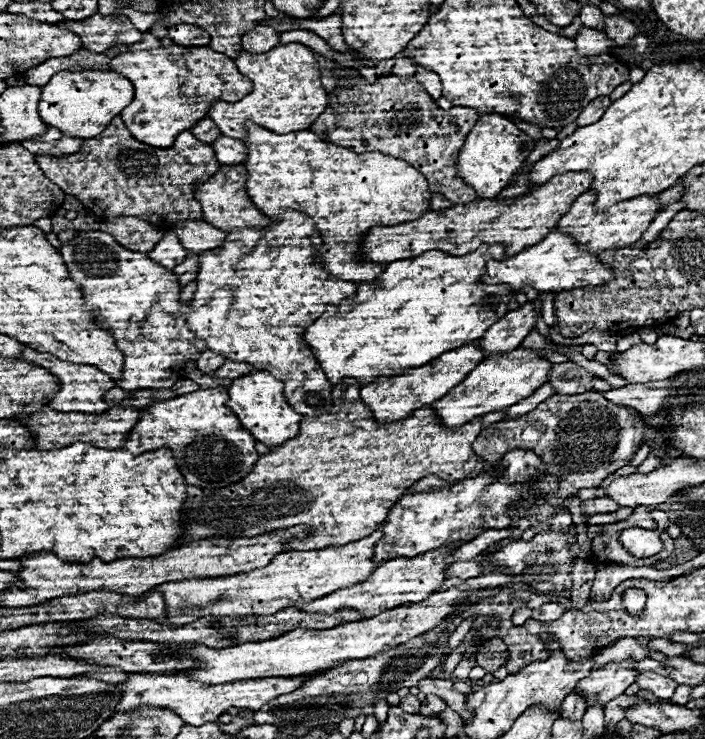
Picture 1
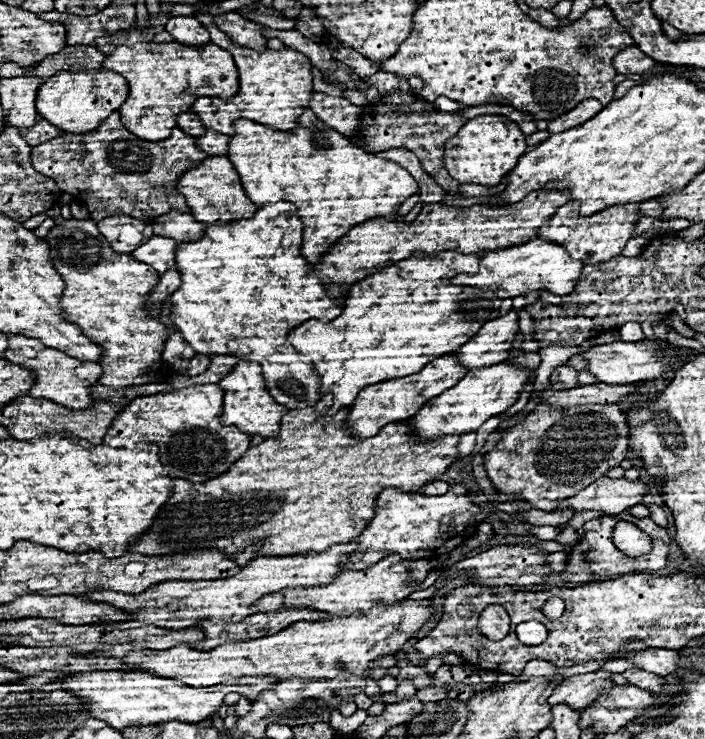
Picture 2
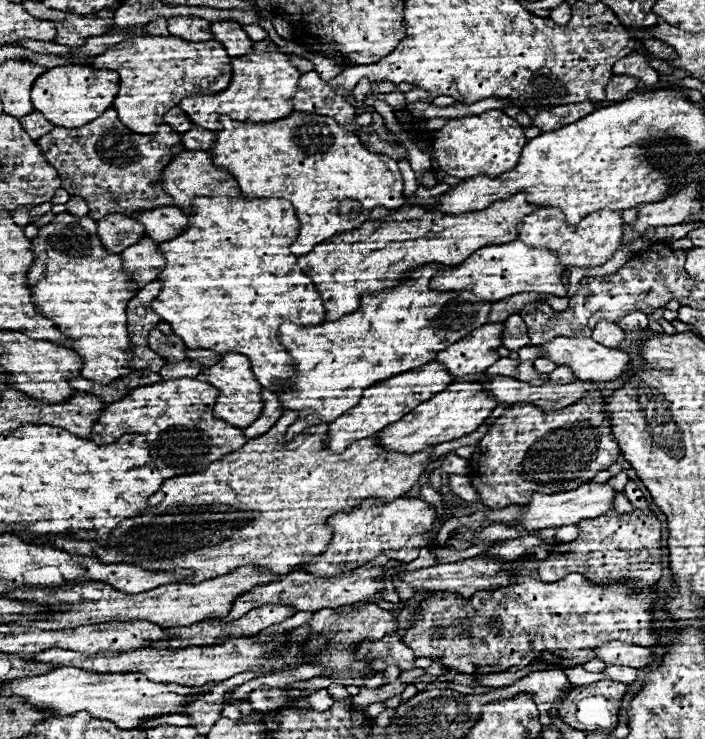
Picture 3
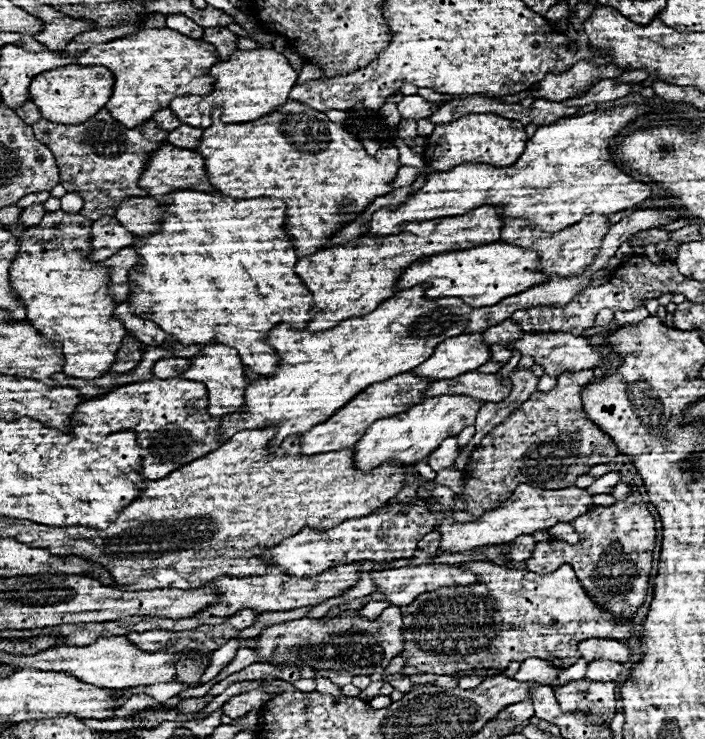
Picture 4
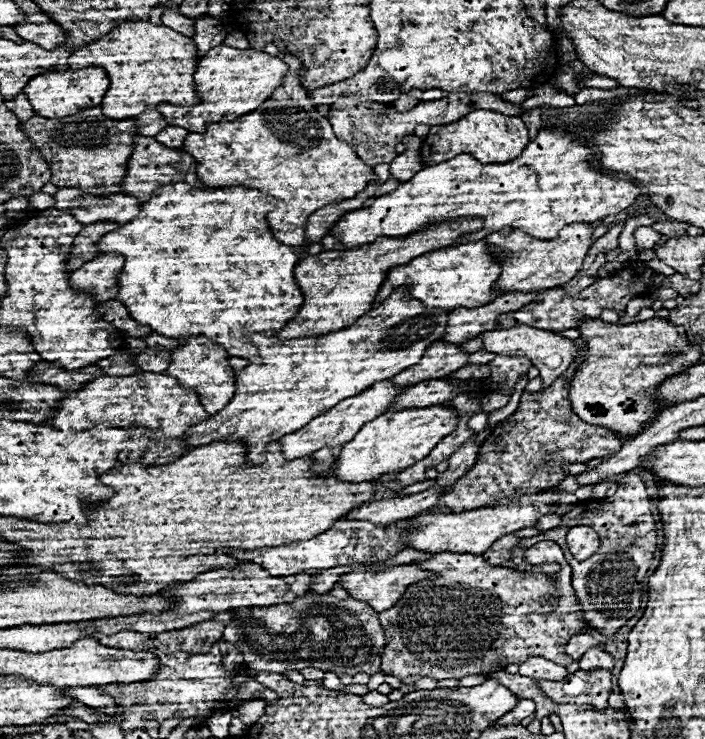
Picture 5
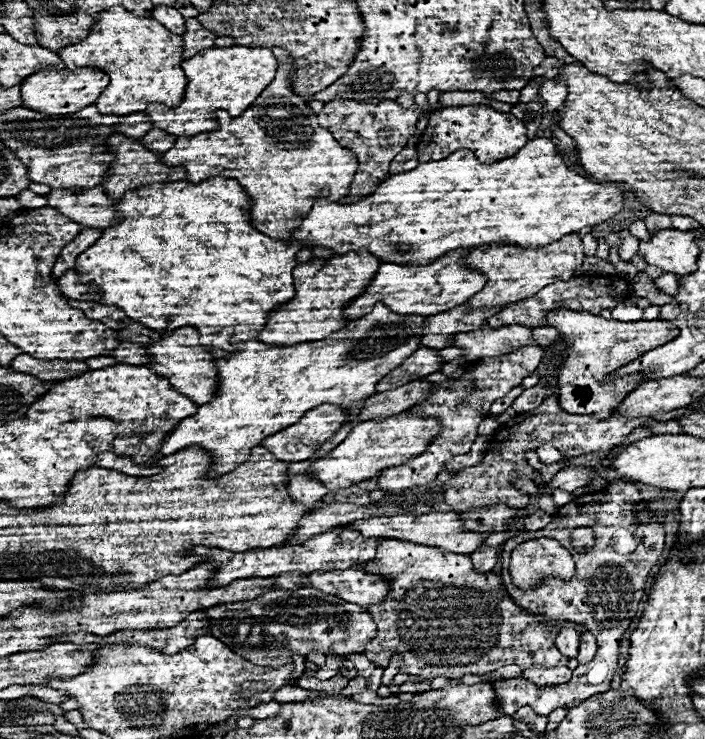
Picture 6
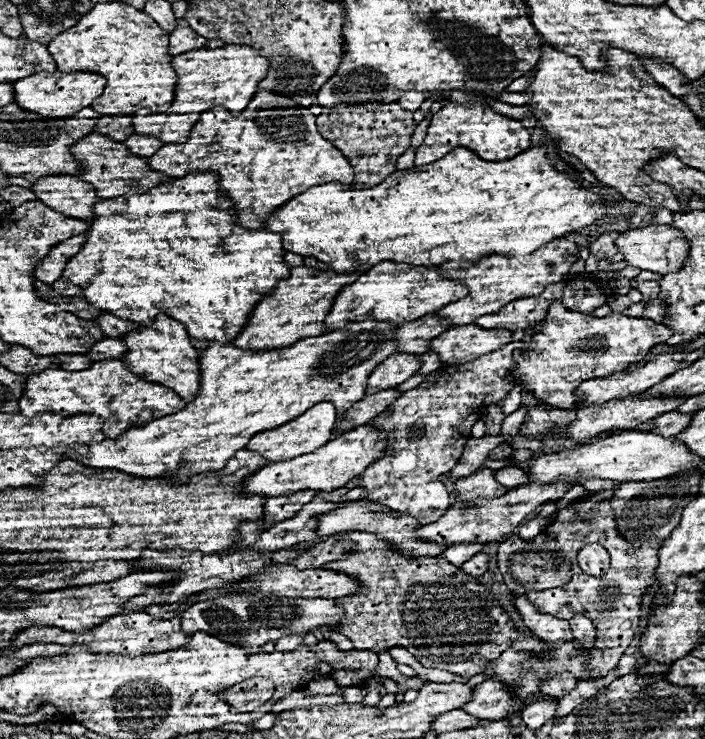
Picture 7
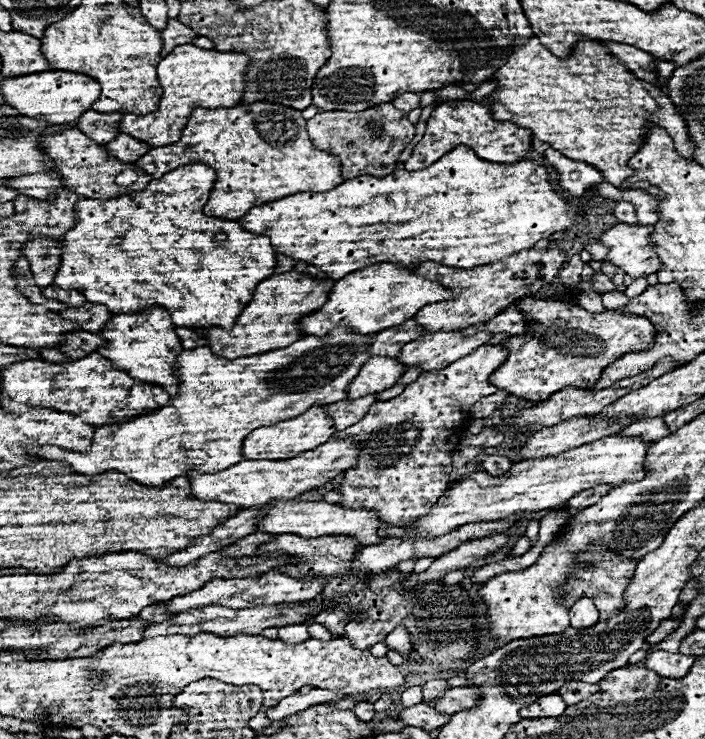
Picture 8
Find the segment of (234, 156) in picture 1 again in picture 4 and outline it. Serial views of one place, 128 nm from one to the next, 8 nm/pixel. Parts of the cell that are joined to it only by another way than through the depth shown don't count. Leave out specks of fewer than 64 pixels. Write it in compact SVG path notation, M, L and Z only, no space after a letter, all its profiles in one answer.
M178 126L176 130L172 130L166 138L168 144L172 146L188 146L190 150L196 150L198 148L198 142L202 138L202 130L200 128L192 128L192 126Z

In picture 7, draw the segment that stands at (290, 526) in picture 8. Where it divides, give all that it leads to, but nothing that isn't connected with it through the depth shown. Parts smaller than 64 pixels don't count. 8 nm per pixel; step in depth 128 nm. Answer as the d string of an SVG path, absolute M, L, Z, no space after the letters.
M350 502L338 510L332 510L324 516L318 518L318 534L320 536L332 536L332 534L340 534L340 532L348 532L348 530L368 530L370 534L378 534L386 540L390 540L398 550L402 550L406 556L438 556L442 554L448 546L436 546L436 542L420 542L420 538L416 538L416 530L422 526L416 518L412 516L398 516L394 518L392 514L384 512L384 506L380 504L372 504L372 502Z

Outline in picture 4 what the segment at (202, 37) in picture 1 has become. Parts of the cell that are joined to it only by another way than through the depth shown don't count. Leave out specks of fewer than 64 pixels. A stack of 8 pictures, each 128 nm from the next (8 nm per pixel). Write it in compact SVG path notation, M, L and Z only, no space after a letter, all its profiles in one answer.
M172 14L166 18L166 26L170 30L176 30L180 34L186 34L188 38L202 38L204 34L204 28L198 26L194 20L190 20L188 16L182 16L182 14Z

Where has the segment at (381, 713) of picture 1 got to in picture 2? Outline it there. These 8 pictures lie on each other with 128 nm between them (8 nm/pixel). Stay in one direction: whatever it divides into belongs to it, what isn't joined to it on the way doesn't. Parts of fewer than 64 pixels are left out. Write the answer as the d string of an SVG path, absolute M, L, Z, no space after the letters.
M406 600L406 602L396 604L396 606L380 606L380 604L376 604L376 606L372 606L372 610L370 610L366 616L352 614L352 616L336 616L336 618L332 618L332 620L320 620L320 622L296 622L296 624L292 624L292 626L288 626L288 628L284 628L284 630L280 630L278 634L264 636L264 638L256 638L256 640L248 640L248 642L222 644L222 646L216 646L216 648L212 648L212 650L196 650L196 648L192 648L190 644L184 644L184 642L182 642L182 644L176 644L174 648L168 648L168 650L154 650L154 652L148 652L148 650L130 650L126 656L122 656L122 660L124 660L126 664L130 664L130 666L138 666L140 670L146 670L146 672L150 672L150 674L164 676L164 678L176 678L176 680L182 680L186 686L194 686L194 688L226 684L226 682L236 680L236 678L242 678L242 676L276 676L278 680L288 680L288 678L294 678L294 676L296 676L296 678L334 678L334 676L336 676L336 674L340 674L340 672L354 672L354 674L358 674L358 676L364 676L364 679L367 681L365 693L372 698L374 702L382 702L386 704L381 699L382 692L380 687L370 675L366 664L368 664L370 660L376 660L376 658L382 658L382 656L388 656L388 654L396 654L396 652L400 652L400 650L402 650L402 646L404 646L410 638L414 638L414 636L416 636L416 632L418 632L418 630L420 630L428 620L432 620L432 618L434 618L434 614L436 614L436 608L432 606L432 602L430 602L430 600Z

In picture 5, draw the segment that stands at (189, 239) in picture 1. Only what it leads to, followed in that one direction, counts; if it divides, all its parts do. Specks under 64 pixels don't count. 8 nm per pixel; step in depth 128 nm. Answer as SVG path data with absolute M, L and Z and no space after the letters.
M58 190L54 194L56 208L72 214L80 224L94 222L130 222L140 212L140 200L128 198L128 194L110 194L96 198L84 190Z

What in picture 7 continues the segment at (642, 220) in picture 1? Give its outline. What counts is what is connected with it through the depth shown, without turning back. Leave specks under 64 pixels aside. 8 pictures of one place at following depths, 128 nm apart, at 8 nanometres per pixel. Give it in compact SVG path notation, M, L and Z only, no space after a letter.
M558 238L554 242L548 242L540 250L534 250L532 254L524 258L508 258L500 254L490 254L488 258L480 258L478 262L444 262L440 264L440 274L464 282L470 288L470 294L462 300L458 300L452 306L444 306L438 310L442 320L452 322L454 326L472 324L478 316L496 314L502 306L508 302L514 302L518 298L528 298L542 294L542 290L548 284L562 282L568 278L568 272L572 264L578 262L578 246L572 240Z

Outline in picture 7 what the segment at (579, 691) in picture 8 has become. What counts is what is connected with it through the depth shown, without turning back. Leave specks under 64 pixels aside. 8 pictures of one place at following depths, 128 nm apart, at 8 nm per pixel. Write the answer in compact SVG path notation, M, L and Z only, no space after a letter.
M560 674L560 676L554 676L550 680L544 680L540 682L540 692L542 694L548 694L548 696L554 696L554 698L564 698L570 690L574 690L578 684L578 678L572 678L570 674Z

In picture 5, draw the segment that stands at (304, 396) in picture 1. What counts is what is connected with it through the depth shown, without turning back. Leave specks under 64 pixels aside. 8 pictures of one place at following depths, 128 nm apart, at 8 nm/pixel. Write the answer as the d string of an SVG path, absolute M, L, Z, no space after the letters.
M182 182L158 186L152 198L142 204L140 214L134 220L106 234L98 244L102 254L118 252L126 258L118 276L120 294L116 300L124 302L136 322L148 324L158 334L182 342L190 336L206 336L214 344L222 346L230 356L262 364L258 349L250 343L248 334L282 330L302 306L302 290L294 280L294 268L300 262L300 256L292 246L284 246L272 236L266 216L274 208L276 200L244 186L226 190L202 190Z

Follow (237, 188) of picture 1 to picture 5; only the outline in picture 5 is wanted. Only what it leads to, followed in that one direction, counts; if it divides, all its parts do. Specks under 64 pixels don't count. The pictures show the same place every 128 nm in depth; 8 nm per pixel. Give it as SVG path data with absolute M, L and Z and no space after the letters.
M152 136L134 138L134 154L128 162L128 172L122 182L122 192L136 196L142 202L148 202L148 198L152 196L152 190L156 186L176 184L176 182L186 182L190 186L202 188L202 182L196 176L196 160L178 148L166 148L166 146L158 144L156 138L152 138Z

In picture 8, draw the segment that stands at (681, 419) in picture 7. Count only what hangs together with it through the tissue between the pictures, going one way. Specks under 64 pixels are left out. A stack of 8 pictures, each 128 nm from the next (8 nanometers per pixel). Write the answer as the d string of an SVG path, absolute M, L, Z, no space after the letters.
M644 418L644 422L634 422L620 432L622 436L640 436L646 442L656 442L670 434L668 426L664 426L664 418Z

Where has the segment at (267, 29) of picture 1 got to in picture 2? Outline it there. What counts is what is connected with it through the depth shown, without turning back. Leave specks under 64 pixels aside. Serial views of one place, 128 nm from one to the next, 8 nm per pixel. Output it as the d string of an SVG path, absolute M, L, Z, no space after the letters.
M236 12L216 16L216 26L222 32L226 32L234 44L238 44L242 48L250 48L250 50L264 50L266 48L268 38L262 34L262 26L242 18Z

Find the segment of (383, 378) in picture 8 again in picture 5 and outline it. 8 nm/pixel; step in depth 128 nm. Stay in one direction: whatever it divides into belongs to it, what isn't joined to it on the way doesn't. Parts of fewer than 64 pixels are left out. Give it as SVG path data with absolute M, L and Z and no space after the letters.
M436 340L426 354L422 356L422 360L404 370L402 374L394 376L392 382L396 386L414 386L418 382L424 380L434 380L434 378L448 378L452 376L452 372L456 372L458 368L468 364L470 354L466 350L460 348L460 344L450 344L450 342L442 342Z

